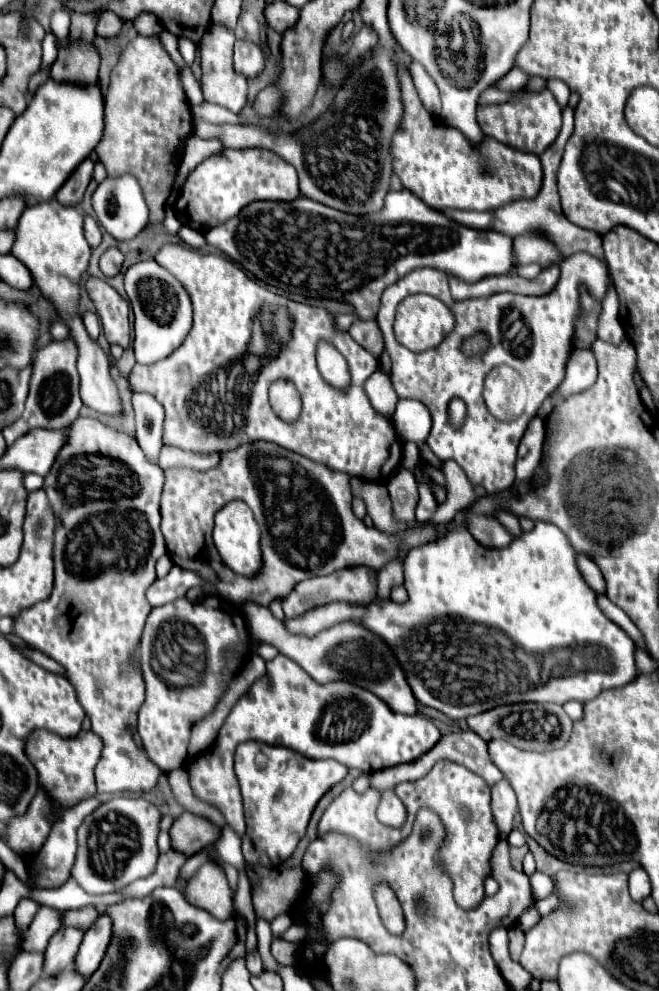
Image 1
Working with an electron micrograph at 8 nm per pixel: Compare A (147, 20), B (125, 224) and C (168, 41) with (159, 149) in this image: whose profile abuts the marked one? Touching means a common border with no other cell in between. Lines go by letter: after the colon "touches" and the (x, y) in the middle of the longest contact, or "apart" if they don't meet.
A: touches (146, 34)
B: touches (140, 187)
C: touches (167, 53)

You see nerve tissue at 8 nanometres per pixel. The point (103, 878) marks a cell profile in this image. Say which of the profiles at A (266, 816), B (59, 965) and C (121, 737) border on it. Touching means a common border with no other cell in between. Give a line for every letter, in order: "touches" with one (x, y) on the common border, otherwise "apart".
A: apart
B: apart
C: touches (120, 794)

